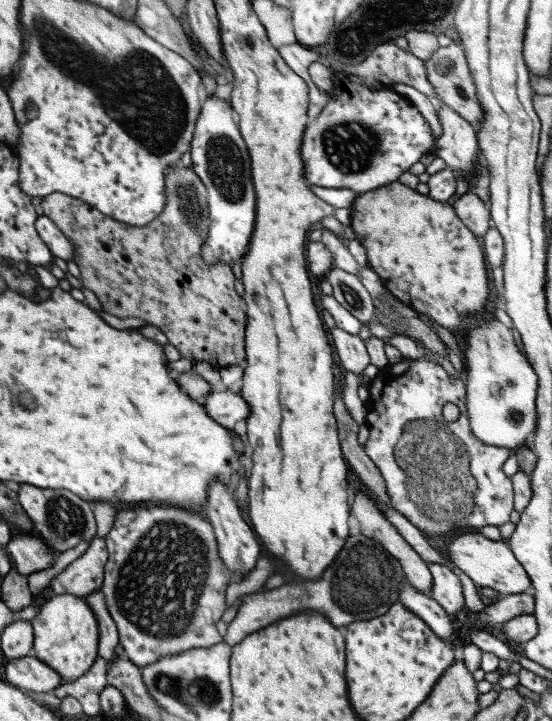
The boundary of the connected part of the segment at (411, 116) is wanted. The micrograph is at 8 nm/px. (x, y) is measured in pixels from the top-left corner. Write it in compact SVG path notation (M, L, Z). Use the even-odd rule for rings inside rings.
M337 74L335 78L333 88L325 92L327 102L323 110L307 120L303 142L299 144L303 182L307 186L351 190L355 196L361 196L399 180L421 156L435 150L429 124L391 86L365 86L345 74Z

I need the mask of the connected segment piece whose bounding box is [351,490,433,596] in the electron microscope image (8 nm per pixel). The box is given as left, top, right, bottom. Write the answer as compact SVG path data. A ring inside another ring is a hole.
M363 490L357 492L357 496L353 498L353 504L351 504L351 512L355 514L355 518L361 526L361 534L381 542L381 546L385 546L385 550L401 562L405 576L407 576L407 584L413 586L417 592L431 596L433 576L431 576L429 564L423 562L403 542L403 538L395 532L395 528L379 512L379 506L371 500L371 496L365 494Z

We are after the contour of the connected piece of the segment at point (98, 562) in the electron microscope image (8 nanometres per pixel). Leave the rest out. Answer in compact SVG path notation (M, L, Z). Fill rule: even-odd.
M93 538L87 544L87 550L73 560L65 570L61 570L51 580L51 592L53 594L75 594L81 598L87 598L89 594L101 590L103 584L103 570L107 564L107 546L103 538Z

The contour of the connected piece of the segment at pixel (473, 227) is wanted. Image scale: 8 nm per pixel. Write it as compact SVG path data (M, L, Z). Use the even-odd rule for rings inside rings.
M467 192L459 196L453 204L455 216L461 220L461 224L471 230L477 238L483 238L491 226L491 214L485 202L481 202L475 194Z

